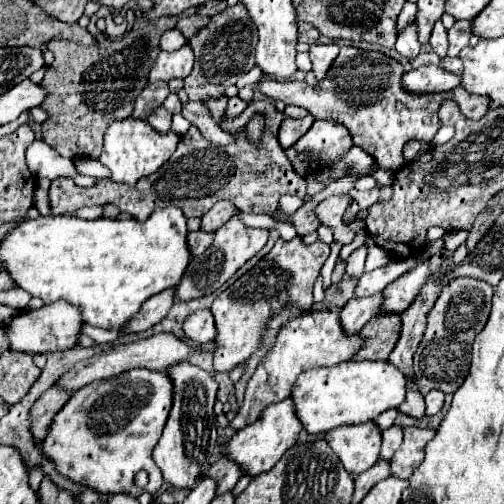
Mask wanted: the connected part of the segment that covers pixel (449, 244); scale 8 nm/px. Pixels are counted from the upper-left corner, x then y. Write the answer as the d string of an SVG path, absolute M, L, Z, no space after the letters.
M459 230L452 231L451 233L445 233L443 236L444 240L444 248L446 251L454 251L461 244L466 242L466 238L468 237L468 231Z

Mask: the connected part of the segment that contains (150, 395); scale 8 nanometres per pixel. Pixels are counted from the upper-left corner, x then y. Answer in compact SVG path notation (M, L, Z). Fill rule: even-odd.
M142 368L142 370L122 372L108 380L92 382L74 392L70 400L62 406L62 410L54 416L46 438L42 440L40 448L42 456L54 462L58 474L76 484L88 486L96 492L128 494L132 498L138 498L142 492L154 494L164 484L164 478L160 468L152 460L152 448L156 446L156 440L164 430L170 406L172 406L172 382L168 380L168 376L164 376L164 372L152 372ZM140 470L148 472L148 484L144 488L138 488L134 484L134 476Z

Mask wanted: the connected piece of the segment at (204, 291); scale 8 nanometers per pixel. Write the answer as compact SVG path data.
M234 216L232 220L228 220L228 224L224 224L224 228L216 230L208 252L204 252L204 254L200 254L200 256L190 260L182 280L174 288L176 300L184 300L186 302L186 300L202 298L202 296L208 296L208 294L220 290L220 286L224 282L228 282L252 256L256 256L264 248L266 240L268 240L268 230L244 226L238 220L238 216Z

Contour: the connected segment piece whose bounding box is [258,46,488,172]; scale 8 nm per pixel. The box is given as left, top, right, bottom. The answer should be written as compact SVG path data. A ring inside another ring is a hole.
M344 46L340 50L340 56L336 58L336 64L332 64L328 76L318 82L318 86L310 86L308 82L278 82L272 80L270 76L262 76L262 80L258 82L258 92L272 98L272 100L282 100L284 104L294 104L294 106L302 106L306 108L314 118L332 118L338 120L340 124L344 124L348 128L348 132L352 134L354 144L360 144L360 148L364 148L380 168L388 168L392 172L396 172L404 162L402 162L402 146L410 140L420 140L430 144L434 134L438 132L438 106L444 100L454 100L460 106L462 116L470 118L470 120L480 120L486 112L488 112L488 98L486 96L476 96L466 92L464 88L454 88L452 92L442 92L442 94L428 94L428 96L410 96L408 92L404 92L400 88L400 80L402 80L404 68L402 64L398 64L396 60L380 54L380 52L366 52L360 48L352 48L352 46Z

